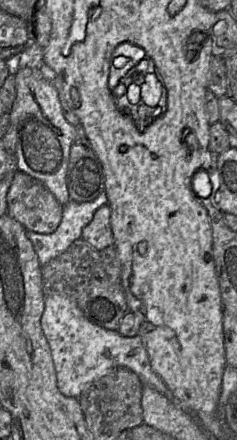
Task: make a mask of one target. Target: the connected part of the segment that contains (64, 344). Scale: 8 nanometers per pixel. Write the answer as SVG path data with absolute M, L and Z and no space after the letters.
M61 293L45 296L41 328L50 347L58 390L64 396L78 398L97 379L115 368L125 367L137 374L142 385L152 387L177 406L177 400L171 391L152 370L139 335L132 338L123 337L117 331L93 324L85 317L75 301Z

